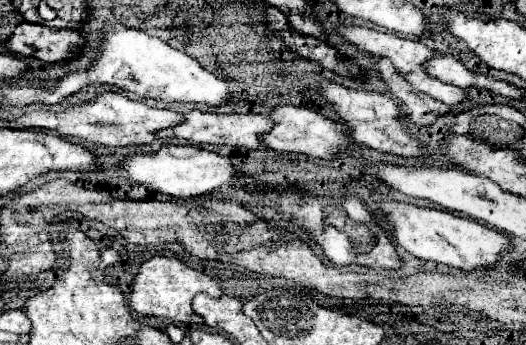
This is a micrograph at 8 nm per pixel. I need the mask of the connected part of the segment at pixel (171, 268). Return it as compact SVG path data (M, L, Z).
M154 256L152 260L148 260L140 266L140 272L132 284L130 306L140 316L156 316L156 318L164 318L164 320L170 320L174 324L184 324L184 326L202 324L202 318L192 312L192 298L198 292L204 292L212 298L222 296L222 290L218 288L218 284L204 272L188 268L186 264L182 264L176 258Z

